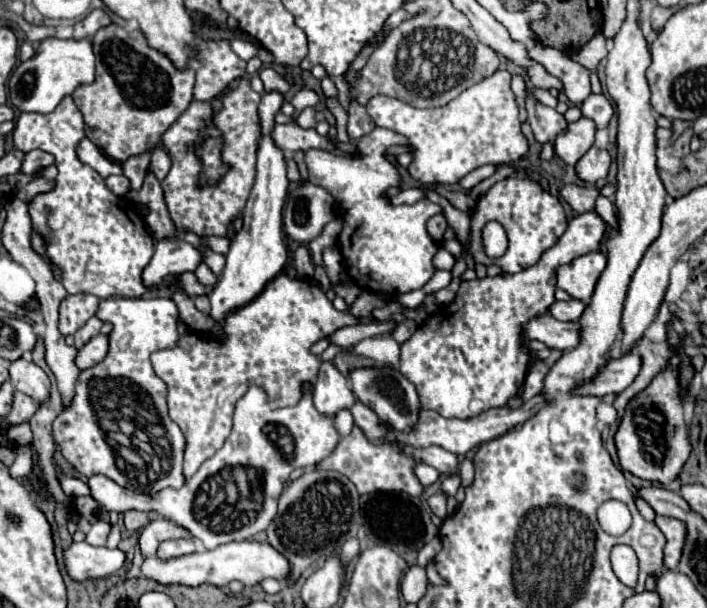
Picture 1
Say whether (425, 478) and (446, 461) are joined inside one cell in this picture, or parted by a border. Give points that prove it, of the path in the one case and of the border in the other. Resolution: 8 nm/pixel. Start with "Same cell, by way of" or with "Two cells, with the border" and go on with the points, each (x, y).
Two cells, with the border (420, 462), (433, 466), (434, 468), (436, 468), (436, 470), (439, 470), (441, 472), (442, 476)

